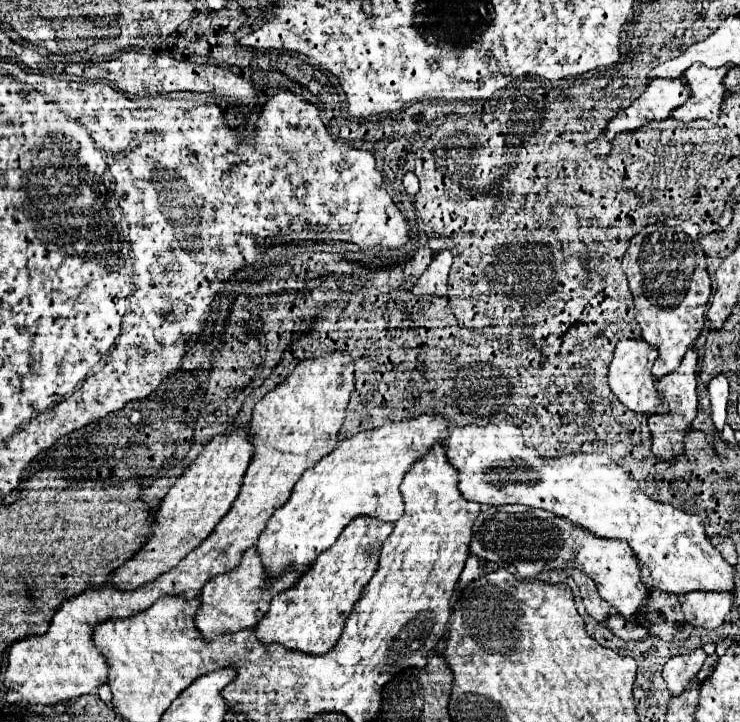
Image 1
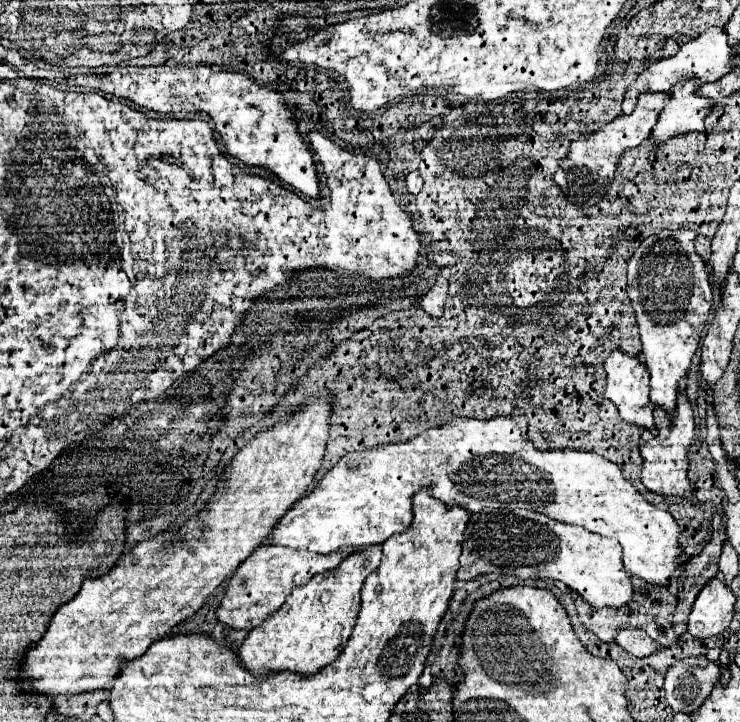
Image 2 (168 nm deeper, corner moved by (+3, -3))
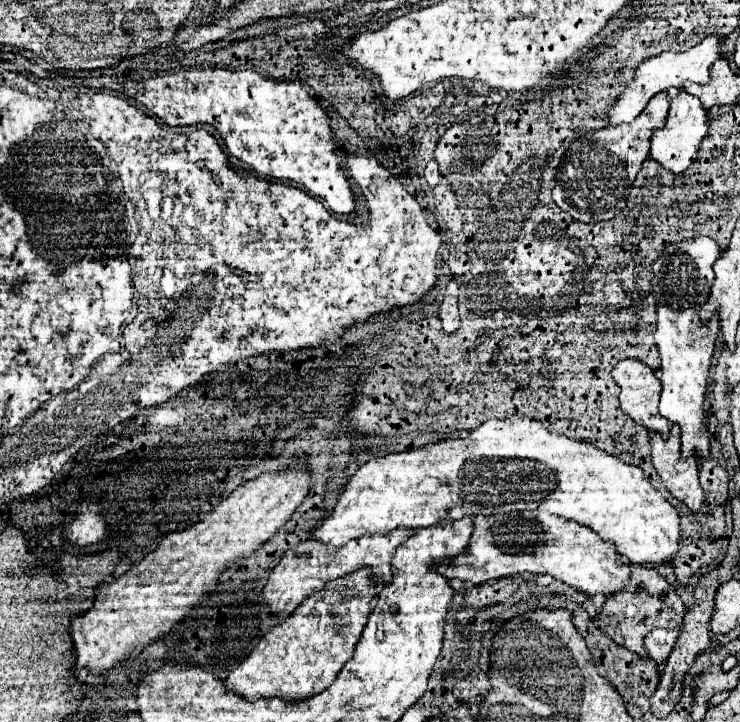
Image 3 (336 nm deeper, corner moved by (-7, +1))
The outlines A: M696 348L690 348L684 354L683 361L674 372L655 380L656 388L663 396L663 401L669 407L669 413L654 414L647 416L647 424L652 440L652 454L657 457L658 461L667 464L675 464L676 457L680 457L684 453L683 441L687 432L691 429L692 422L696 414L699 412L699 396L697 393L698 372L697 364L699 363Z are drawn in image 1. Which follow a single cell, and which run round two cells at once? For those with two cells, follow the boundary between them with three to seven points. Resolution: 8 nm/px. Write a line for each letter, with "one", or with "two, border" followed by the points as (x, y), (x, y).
A: one

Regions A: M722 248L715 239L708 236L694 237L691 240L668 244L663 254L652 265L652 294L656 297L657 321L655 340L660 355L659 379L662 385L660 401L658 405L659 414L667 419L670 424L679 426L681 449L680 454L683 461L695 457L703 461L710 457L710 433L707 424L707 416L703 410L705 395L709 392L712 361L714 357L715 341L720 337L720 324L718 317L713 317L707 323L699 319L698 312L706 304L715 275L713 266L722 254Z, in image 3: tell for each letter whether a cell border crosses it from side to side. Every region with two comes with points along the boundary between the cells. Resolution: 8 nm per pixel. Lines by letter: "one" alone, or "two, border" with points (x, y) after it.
A: one

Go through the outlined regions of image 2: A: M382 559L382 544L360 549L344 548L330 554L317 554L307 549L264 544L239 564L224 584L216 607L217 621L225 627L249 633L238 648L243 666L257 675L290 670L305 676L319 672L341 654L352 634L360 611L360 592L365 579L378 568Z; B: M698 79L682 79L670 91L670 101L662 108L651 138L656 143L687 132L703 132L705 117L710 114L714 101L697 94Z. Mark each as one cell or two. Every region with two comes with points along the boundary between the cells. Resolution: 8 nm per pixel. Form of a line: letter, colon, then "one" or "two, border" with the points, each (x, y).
A: two, border (354, 551), (334, 568), (319, 572), (304, 584), (297, 586), (278, 608), (248, 632)
B: one

